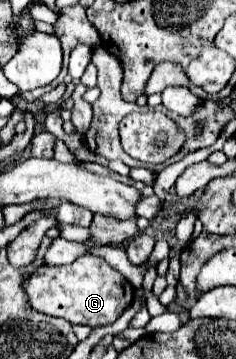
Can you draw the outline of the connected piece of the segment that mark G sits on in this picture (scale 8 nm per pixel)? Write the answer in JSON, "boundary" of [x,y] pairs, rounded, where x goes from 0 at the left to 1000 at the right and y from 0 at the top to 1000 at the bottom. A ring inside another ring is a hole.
{"boundary":[[[343,710],[301,738],[182,738],[97,783],[97,805],[148,866],[377,911],[496,894],[564,844],[572,822],[564,794],[504,755],[487,755],[445,721],[394,710]]]}

